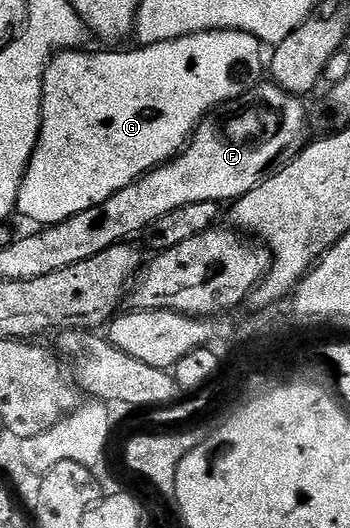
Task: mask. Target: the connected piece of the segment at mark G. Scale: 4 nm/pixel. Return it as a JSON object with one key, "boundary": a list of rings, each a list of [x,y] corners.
{"boundary":[[[215,29],[205,33],[186,35],[182,39],[170,39],[166,43],[140,45],[136,49],[128,49],[125,53],[84,53],[85,51],[61,51],[55,56],[44,72],[44,94],[42,95],[42,119],[40,120],[40,138],[36,144],[34,155],[26,167],[26,175],[22,179],[22,187],[18,191],[16,213],[26,220],[33,221],[33,226],[47,227],[60,225],[66,219],[78,215],[82,211],[97,209],[110,195],[122,191],[130,183],[134,183],[151,169],[157,169],[171,161],[184,149],[192,139],[192,132],[200,126],[203,117],[207,117],[214,109],[238,99],[243,93],[249,93],[254,86],[261,84],[266,73],[266,53],[261,41],[254,35],[234,31],[233,29]]]}

